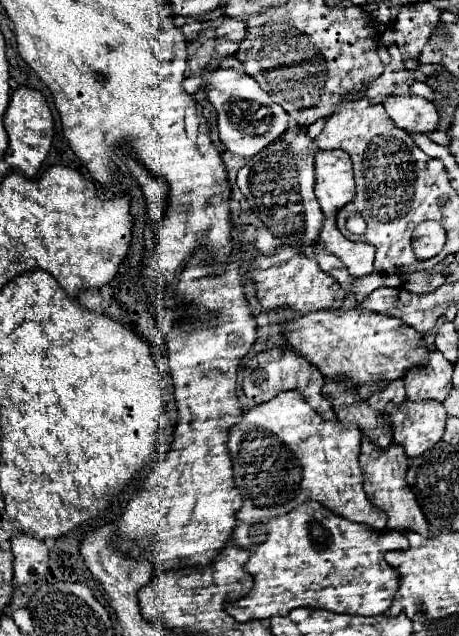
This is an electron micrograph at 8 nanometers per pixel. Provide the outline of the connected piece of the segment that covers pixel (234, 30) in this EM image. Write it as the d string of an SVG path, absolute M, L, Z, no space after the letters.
M225 17L223 19L223 25L217 29L217 37L225 37L229 41L243 41L245 39L245 33L247 33L247 23L243 21L235 21L231 17Z

